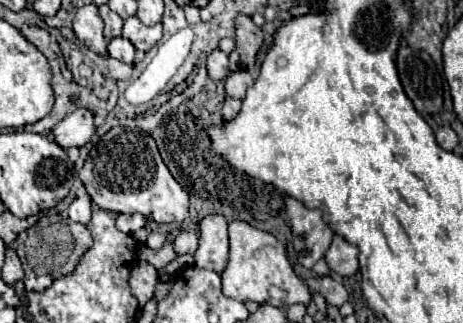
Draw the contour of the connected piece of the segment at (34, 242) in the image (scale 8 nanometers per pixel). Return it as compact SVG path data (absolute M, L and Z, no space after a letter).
M59 213L53 215L45 215L45 219L41 219L35 227L23 231L17 237L17 255L23 263L23 271L25 271L25 289L27 291L43 291L45 287L49 287L53 283L53 279L71 273L79 261L79 257L85 253L87 247L91 247L91 233L85 225L81 223L73 223L71 219L61 217Z

